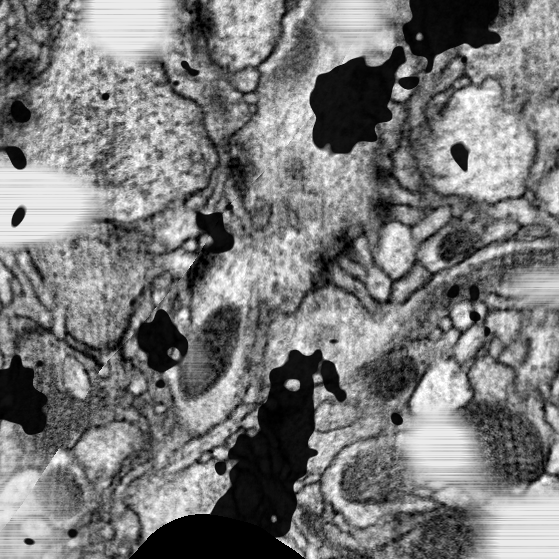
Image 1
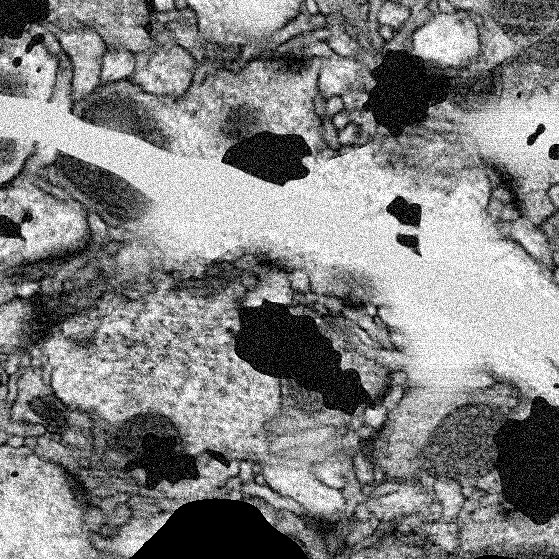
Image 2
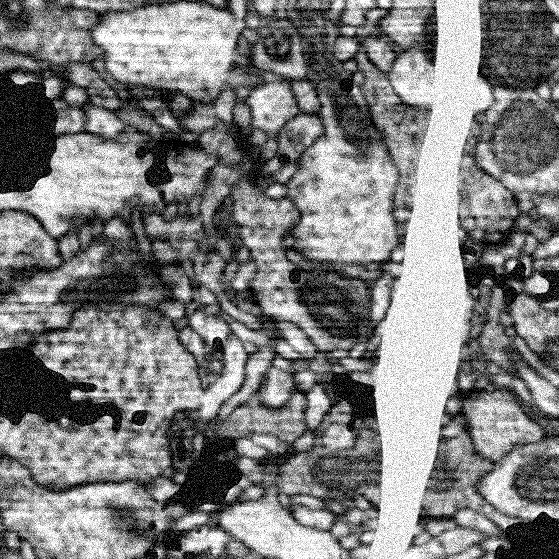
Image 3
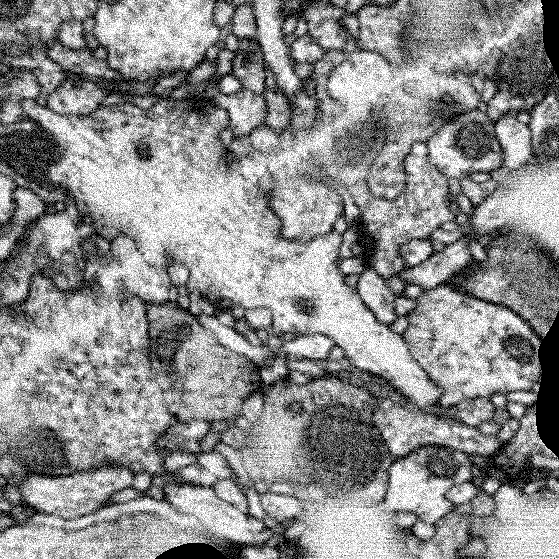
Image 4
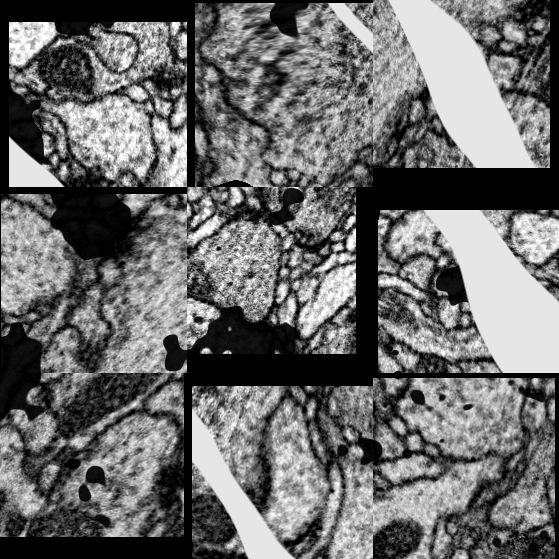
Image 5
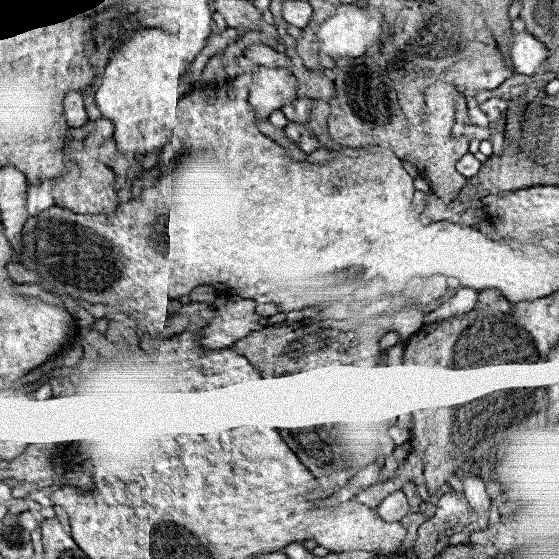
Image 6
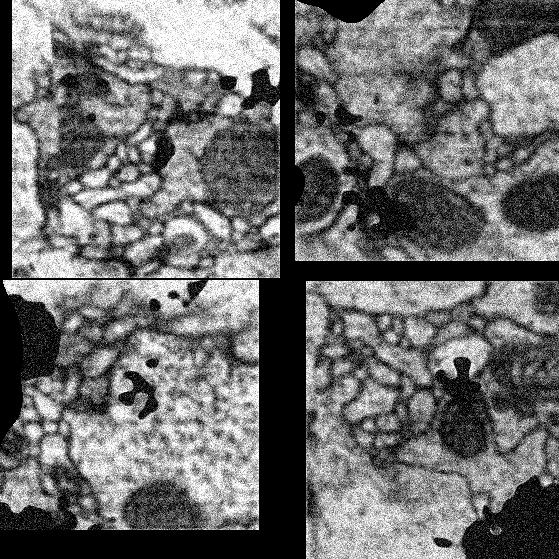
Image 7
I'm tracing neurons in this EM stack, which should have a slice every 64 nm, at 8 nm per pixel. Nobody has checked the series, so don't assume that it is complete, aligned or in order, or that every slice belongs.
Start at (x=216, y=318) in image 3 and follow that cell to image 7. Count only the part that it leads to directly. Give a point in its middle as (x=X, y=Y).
(x=16, y=86)

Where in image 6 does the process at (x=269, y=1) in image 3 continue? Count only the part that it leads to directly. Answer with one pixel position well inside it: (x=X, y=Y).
(x=242, y=14)

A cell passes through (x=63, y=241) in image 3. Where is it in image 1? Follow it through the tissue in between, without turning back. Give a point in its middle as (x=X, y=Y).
(x=244, y=82)

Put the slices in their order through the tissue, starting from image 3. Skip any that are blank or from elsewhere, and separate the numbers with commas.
3, 1, 5, 4, 2, 6, 7

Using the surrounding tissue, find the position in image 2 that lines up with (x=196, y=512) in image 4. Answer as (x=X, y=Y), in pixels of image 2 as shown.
(x=291, y=494)

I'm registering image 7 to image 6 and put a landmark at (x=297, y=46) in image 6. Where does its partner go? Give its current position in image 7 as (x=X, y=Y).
(x=411, y=364)

